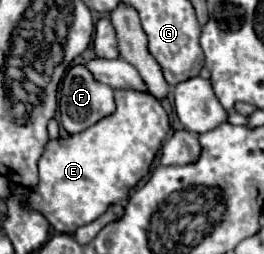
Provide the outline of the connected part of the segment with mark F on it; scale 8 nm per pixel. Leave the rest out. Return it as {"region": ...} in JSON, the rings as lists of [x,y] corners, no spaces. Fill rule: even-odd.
{"region":[[[71,66],[63,80],[61,80],[61,92],[59,92],[59,110],[61,110],[61,124],[69,134],[79,134],[99,122],[101,118],[115,112],[115,100],[113,100],[113,88],[107,84],[101,84],[93,78],[93,74],[83,66]]]}

